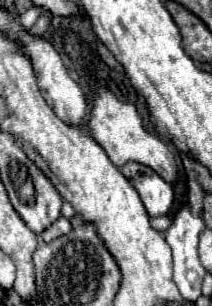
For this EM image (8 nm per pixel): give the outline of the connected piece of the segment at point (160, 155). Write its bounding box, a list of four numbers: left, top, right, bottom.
[89,88,177,184]

